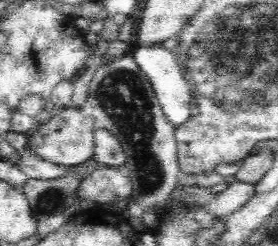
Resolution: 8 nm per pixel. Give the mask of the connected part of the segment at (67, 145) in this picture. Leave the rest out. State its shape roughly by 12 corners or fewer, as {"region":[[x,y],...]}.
{"region":[[60,109],[42,123],[30,152],[59,167],[93,159],[95,120]]}

